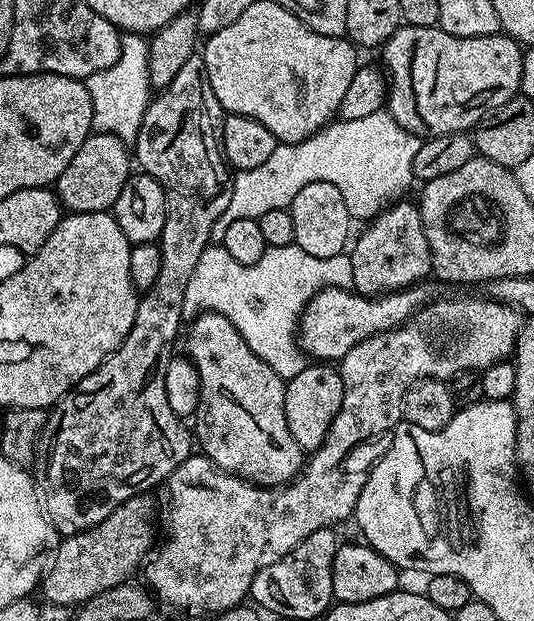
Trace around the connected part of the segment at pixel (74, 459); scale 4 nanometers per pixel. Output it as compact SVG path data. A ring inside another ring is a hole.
M194 55L186 60L181 71L174 76L171 83L161 90L158 90L157 96L148 105L145 111L145 119L141 119L141 131L137 131L133 142L133 157L137 162L138 168L144 173L148 173L153 179L157 179L157 183L161 183L161 187L165 191L165 227L161 231L158 239L159 250L161 251L161 271L157 271L157 279L153 283L153 287L149 287L139 298L139 306L137 307L137 315L133 319L133 327L129 331L127 338L121 343L121 347L116 353L112 353L106 361L102 361L99 366L85 379L81 379L81 383L77 383L74 389L58 402L48 412L47 422L43 428L43 436L39 438L39 448L37 450L37 466L39 465L39 473L37 472L37 485L41 490L41 504L51 519L51 526L60 538L72 537L81 531L85 531L89 527L93 527L97 523L101 523L101 519L105 519L109 515L113 515L113 511L122 501L127 501L131 497L136 496L138 485L159 485L162 486L170 477L173 471L177 471L177 467L181 467L181 463L185 463L185 459L192 456L193 453L193 433L190 428L185 426L184 418L173 413L169 407L169 398L166 395L166 367L173 358L176 352L175 340L180 340L181 326L185 321L183 308L185 307L185 289L189 287L189 279L193 276L193 270L197 268L197 259L201 259L201 255L206 251L208 245L212 244L211 232L213 231L213 223L217 223L217 219L221 219L221 214L225 212L225 207L229 207L229 195L231 194L231 182L233 180L232 170L229 168L222 151L223 139L223 121L227 114L218 102L216 95L213 92L213 87L209 86L209 70L203 62L202 56Z

